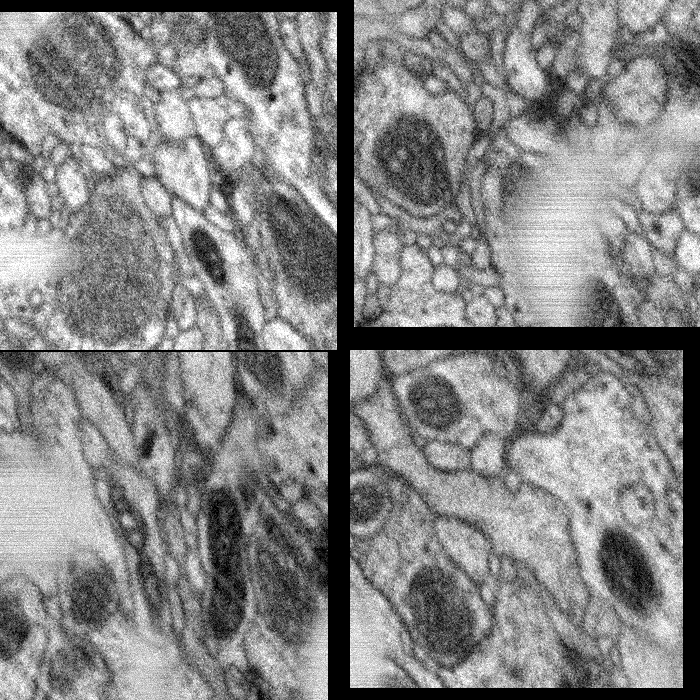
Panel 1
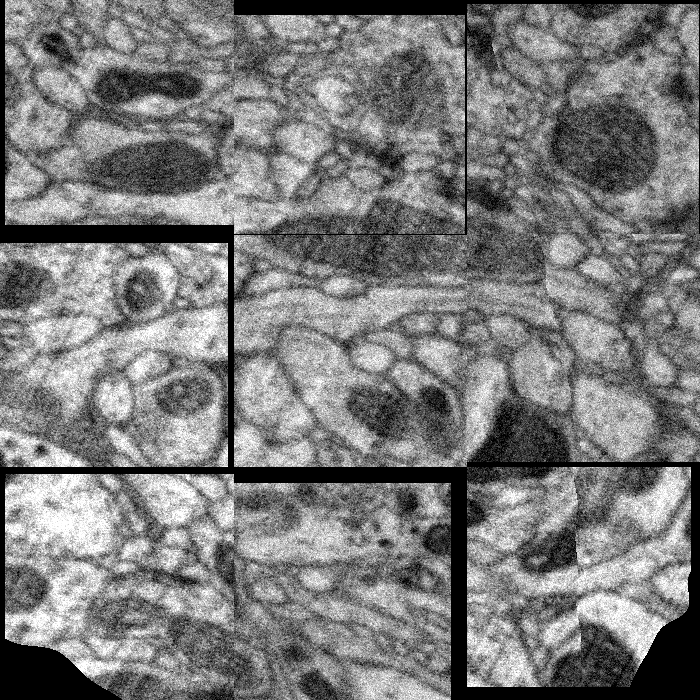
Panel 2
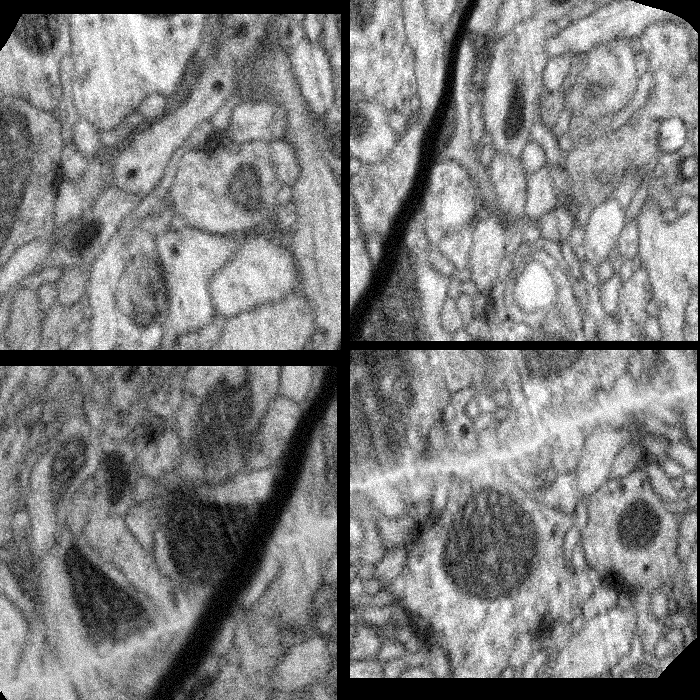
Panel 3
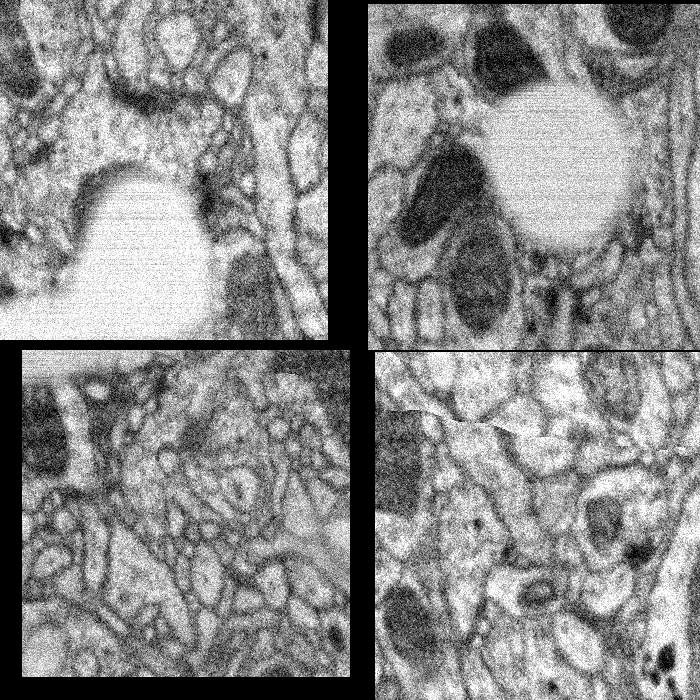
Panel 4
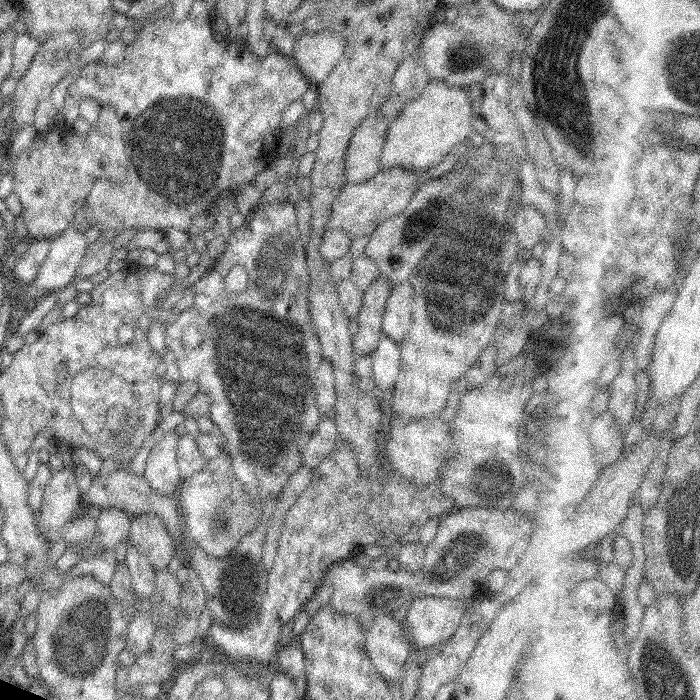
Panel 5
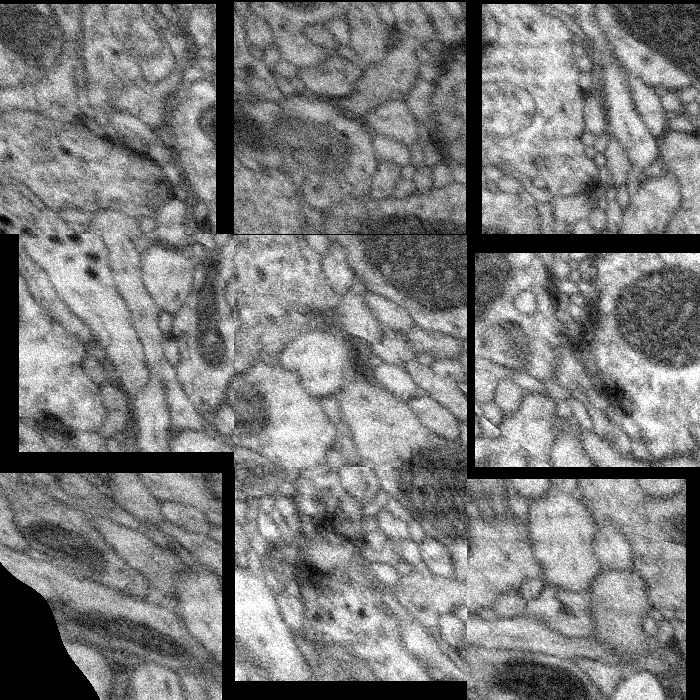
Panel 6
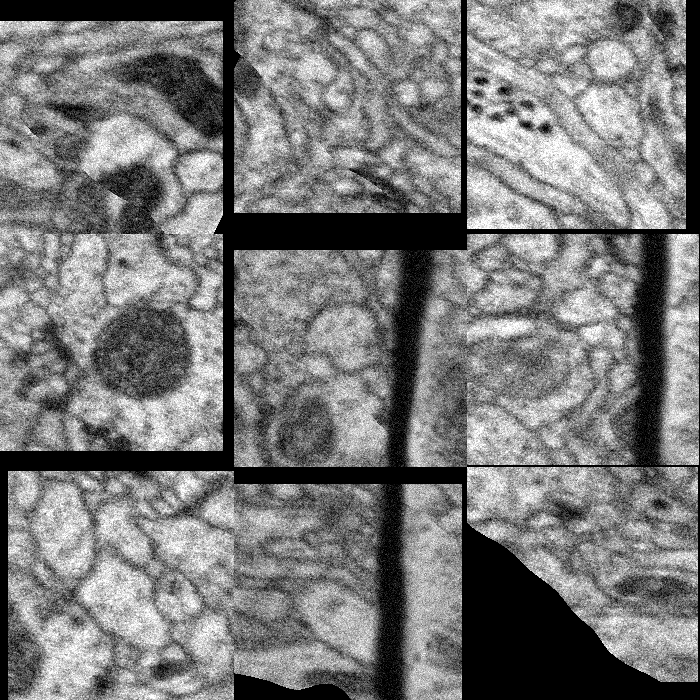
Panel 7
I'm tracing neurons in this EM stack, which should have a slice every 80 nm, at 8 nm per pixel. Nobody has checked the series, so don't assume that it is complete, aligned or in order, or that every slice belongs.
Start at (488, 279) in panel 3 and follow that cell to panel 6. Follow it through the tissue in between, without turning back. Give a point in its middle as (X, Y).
(394, 118)

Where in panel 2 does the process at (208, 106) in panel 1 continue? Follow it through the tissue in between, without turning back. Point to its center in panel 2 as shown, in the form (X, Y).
(289, 172)

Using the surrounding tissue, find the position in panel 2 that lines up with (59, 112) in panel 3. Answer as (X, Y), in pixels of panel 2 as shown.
(106, 570)

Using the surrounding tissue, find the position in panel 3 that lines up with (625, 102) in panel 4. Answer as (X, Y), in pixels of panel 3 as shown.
(6, 539)

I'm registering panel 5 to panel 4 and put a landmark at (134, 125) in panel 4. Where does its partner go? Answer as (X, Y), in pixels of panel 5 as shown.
(220, 61)

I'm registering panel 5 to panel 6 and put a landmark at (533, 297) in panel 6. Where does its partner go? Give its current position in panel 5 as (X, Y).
(227, 276)

